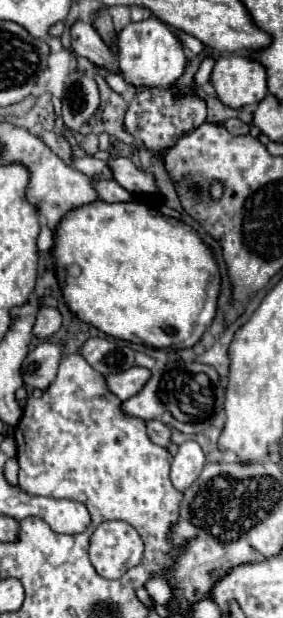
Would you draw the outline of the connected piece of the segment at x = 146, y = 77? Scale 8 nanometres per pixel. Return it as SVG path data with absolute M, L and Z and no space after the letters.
M155 16L141 20L141 22L127 24L117 36L117 46L119 46L117 60L119 60L121 74L129 84L137 88L139 86L167 88L175 84L187 68L187 56L185 56L183 44L175 36L173 28Z

